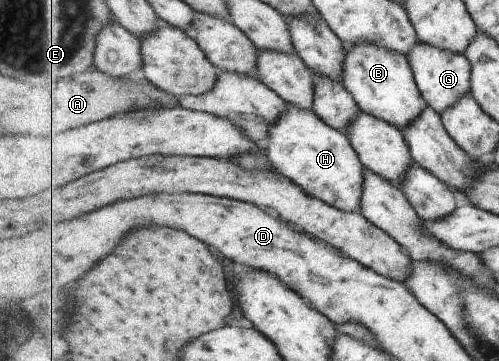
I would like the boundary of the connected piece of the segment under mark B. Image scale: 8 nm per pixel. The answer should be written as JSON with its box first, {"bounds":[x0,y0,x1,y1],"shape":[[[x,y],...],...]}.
{"bounds":[343,42,428,132],"shape":[[[375,42],[365,44],[347,44],[349,52],[343,62],[343,83],[363,112],[393,124],[401,132],[409,128],[415,120],[421,118],[428,101],[417,86],[416,76],[408,58],[399,52],[393,52],[385,46],[377,46]]]}

